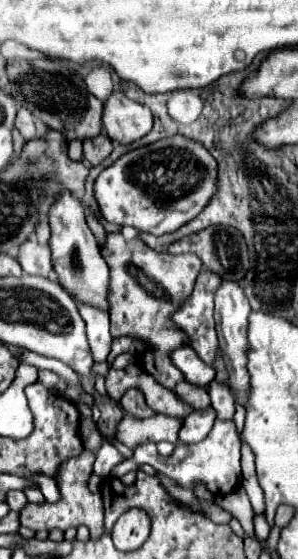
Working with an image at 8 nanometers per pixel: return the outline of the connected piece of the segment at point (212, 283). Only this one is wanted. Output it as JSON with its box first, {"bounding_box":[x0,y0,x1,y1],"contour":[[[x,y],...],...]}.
{"bounding_box":[171,271,219,367],"contour":[[[201,271],[191,297],[187,297],[187,301],[183,301],[183,305],[171,315],[175,327],[189,337],[189,347],[211,367],[215,367],[215,355],[219,349],[213,321],[213,295],[219,285],[219,275]]]}

